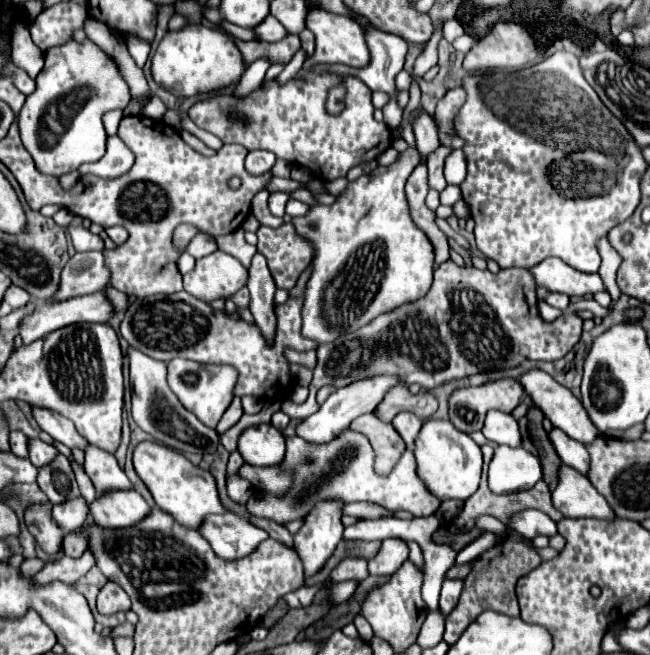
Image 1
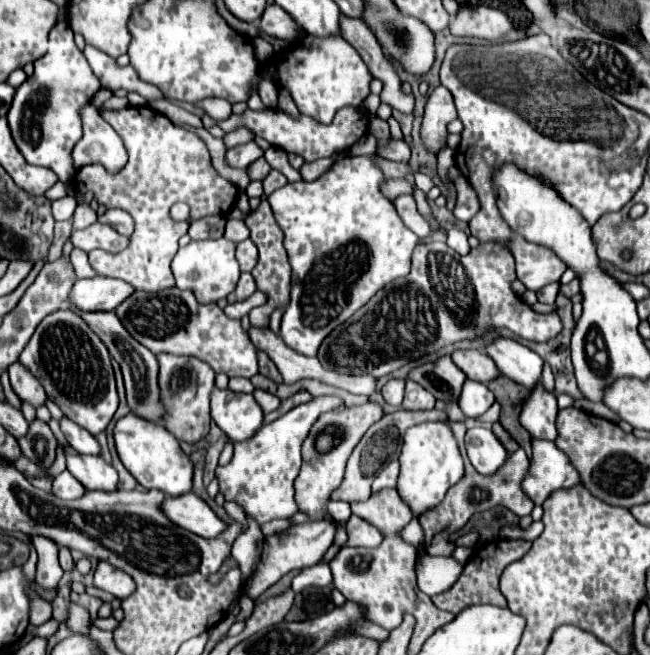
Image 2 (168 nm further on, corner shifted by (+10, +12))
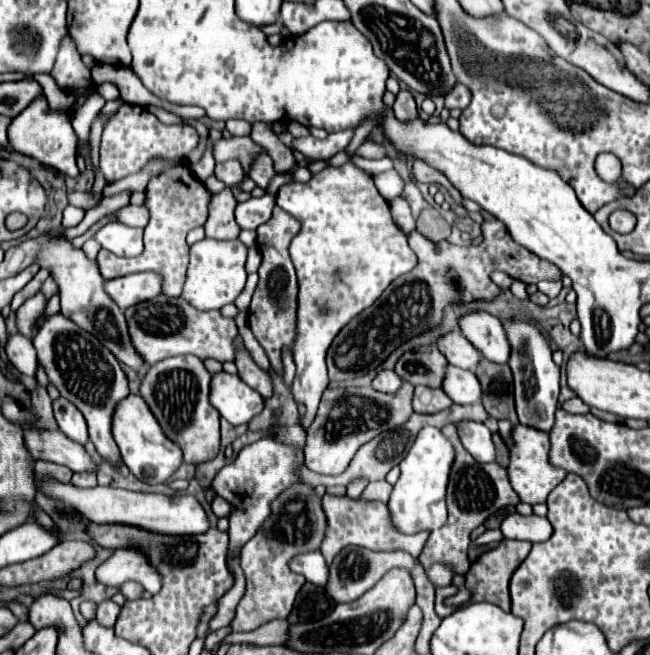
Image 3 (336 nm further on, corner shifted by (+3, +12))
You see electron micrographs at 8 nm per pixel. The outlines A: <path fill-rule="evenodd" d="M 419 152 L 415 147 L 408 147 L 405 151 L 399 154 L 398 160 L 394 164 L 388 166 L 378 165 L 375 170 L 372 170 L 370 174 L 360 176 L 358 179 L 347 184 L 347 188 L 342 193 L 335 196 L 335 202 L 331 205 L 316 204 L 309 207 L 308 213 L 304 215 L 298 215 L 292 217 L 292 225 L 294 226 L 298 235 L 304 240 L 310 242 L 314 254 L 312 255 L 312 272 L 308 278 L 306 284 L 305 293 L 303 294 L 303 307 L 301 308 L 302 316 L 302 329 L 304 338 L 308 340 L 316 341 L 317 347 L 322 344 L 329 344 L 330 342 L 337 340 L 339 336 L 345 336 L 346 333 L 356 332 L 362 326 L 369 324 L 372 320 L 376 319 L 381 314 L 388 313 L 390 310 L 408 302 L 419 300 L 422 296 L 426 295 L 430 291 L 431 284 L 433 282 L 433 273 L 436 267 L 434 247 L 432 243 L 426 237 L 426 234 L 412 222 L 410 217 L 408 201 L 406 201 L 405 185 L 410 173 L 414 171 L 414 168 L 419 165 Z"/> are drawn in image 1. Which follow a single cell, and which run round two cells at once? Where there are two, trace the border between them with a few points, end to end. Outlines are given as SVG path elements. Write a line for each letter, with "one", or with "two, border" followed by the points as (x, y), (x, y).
A: one

